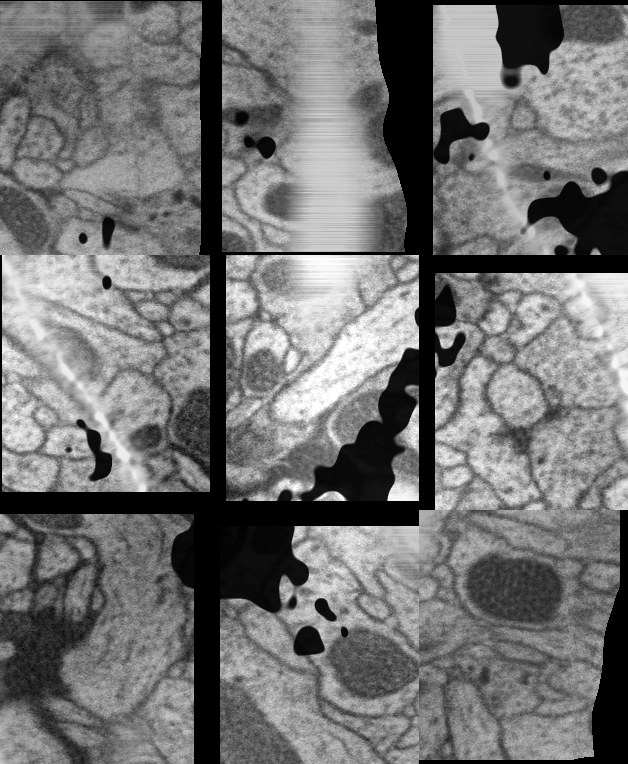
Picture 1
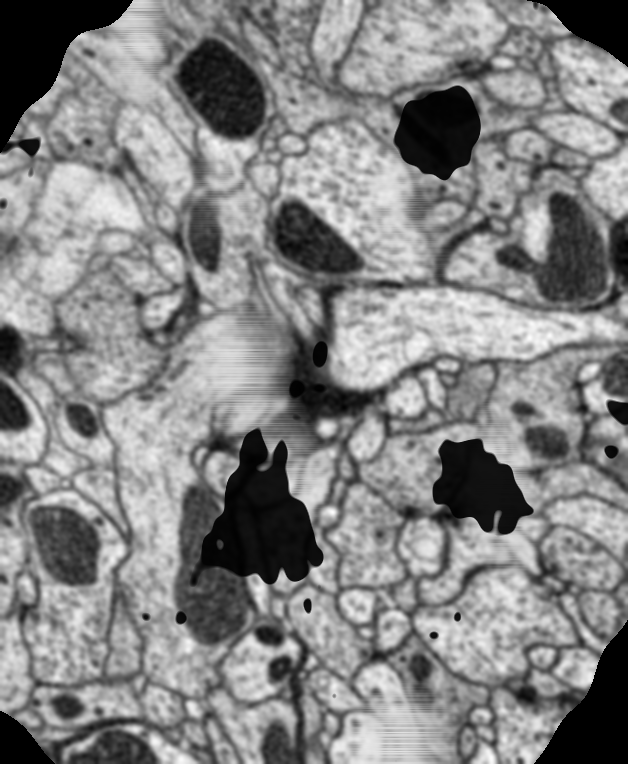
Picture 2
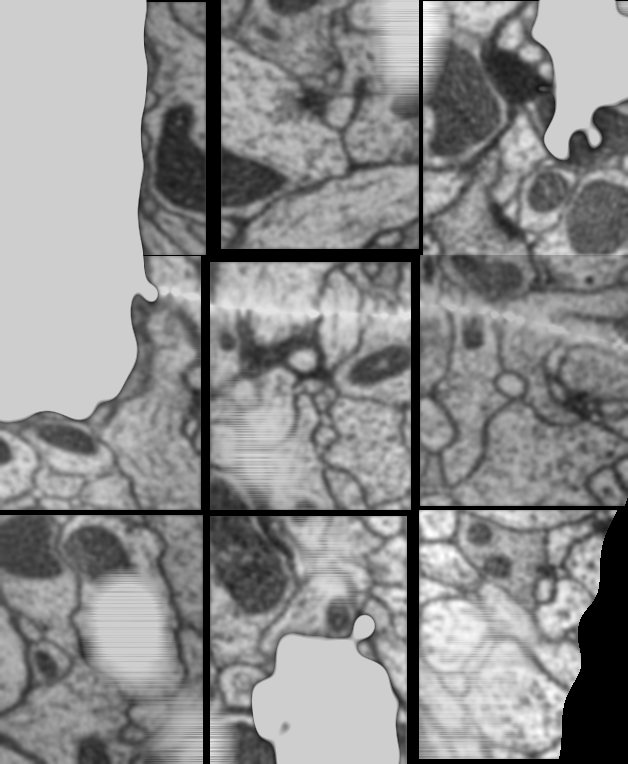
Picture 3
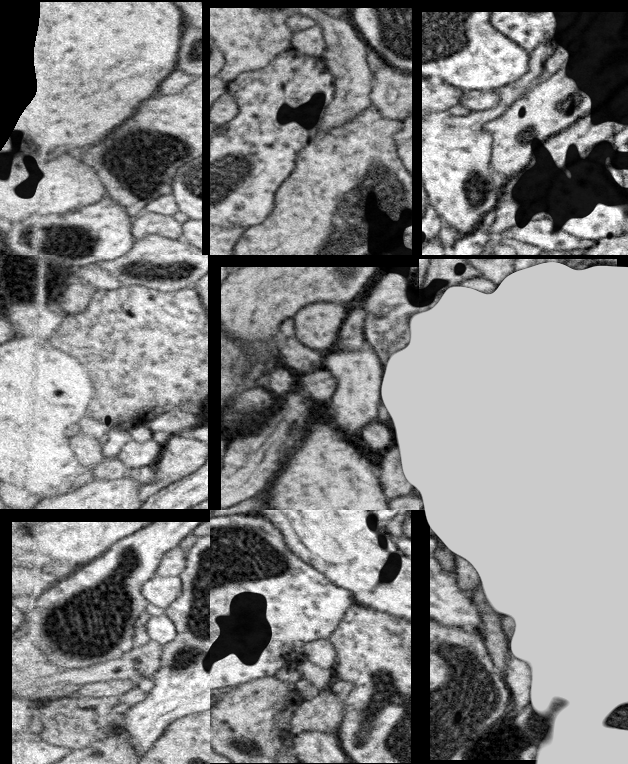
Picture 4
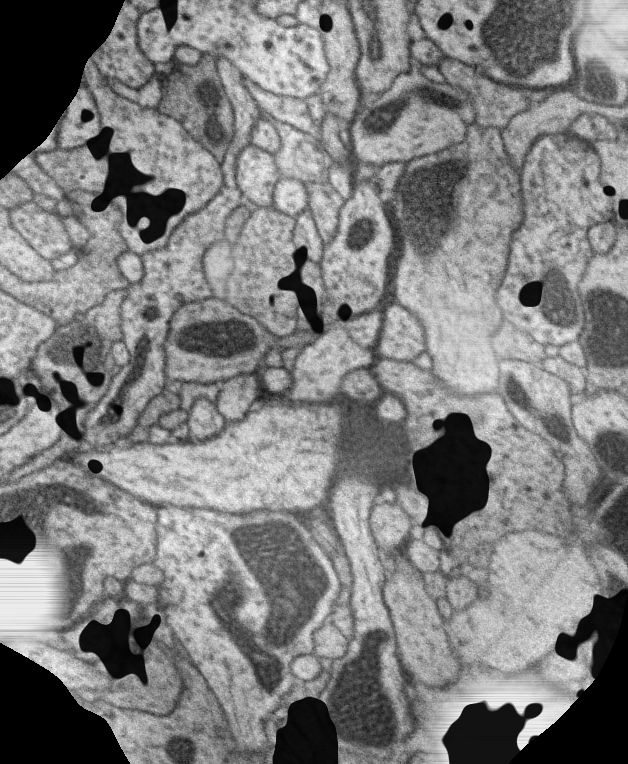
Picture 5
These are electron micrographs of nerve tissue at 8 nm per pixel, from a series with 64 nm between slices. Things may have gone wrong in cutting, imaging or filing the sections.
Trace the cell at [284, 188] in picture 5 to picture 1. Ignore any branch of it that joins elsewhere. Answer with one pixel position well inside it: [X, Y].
[536, 312]

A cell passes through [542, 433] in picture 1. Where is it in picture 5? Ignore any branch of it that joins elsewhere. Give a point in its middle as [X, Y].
[210, 341]

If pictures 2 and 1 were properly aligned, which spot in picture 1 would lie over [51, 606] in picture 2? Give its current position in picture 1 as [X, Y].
[346, 608]

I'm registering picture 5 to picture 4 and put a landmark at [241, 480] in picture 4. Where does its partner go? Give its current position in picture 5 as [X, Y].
[347, 504]

